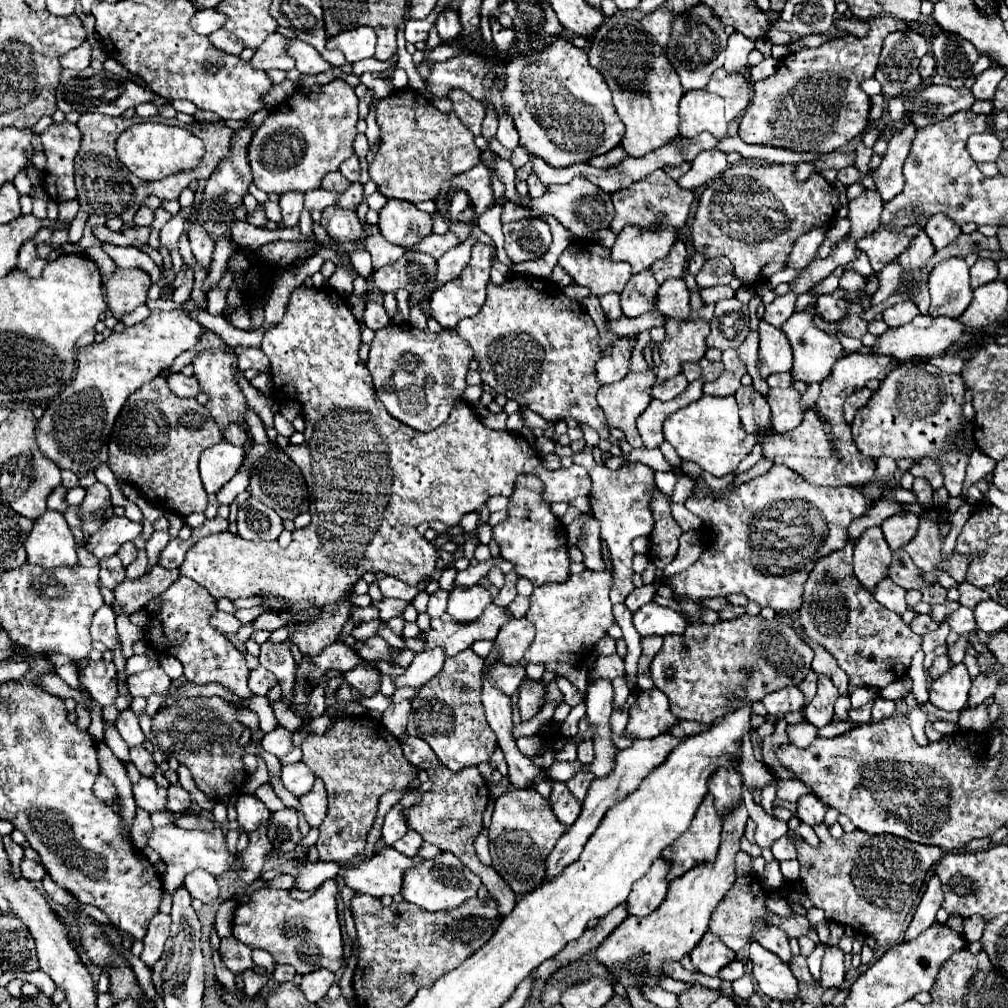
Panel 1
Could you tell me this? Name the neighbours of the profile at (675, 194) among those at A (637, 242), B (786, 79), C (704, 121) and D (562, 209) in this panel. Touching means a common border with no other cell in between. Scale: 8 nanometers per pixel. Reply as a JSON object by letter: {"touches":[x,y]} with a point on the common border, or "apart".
{"A":{"touches":[649,227]},"B":"apart","C":"apart","D":{"touches":[614,209]}}

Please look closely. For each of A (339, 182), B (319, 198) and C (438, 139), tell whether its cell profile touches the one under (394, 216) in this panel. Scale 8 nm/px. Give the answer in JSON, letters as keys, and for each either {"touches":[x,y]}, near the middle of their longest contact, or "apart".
{"A":"apart","B":"apart","C":{"touches":[402,199]}}

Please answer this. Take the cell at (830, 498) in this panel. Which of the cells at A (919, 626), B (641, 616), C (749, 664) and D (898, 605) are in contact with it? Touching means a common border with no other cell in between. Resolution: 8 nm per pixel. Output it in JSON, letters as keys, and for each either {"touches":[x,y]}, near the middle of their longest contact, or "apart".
{"A":"apart","B":{"touches":[686,617]},"C":{"touches":[695,624]},"D":"apart"}

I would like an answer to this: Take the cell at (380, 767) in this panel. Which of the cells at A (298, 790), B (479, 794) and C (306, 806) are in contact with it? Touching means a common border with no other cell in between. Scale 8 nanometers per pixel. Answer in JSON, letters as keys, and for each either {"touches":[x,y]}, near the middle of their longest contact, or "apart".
{"A":{"touches":[309,768]},"B":{"touches":[407,758]},"C":{"touches":[326,800]}}

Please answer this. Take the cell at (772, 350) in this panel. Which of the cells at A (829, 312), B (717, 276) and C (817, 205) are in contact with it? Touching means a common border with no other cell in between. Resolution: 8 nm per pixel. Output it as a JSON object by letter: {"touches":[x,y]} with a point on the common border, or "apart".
{"A":"apart","B":"apart","C":"apart"}

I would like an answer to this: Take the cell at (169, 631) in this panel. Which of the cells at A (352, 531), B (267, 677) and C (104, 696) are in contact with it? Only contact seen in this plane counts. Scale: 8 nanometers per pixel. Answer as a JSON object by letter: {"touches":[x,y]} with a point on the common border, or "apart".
{"A":{"touches":[201,585]},"B":{"touches":[248,685]},"C":"apart"}

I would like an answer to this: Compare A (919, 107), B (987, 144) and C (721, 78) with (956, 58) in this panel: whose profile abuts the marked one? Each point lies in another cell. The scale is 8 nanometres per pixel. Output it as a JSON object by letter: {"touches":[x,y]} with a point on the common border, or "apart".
{"A":{"touches":[947,84]},"B":"apart","C":"apart"}

